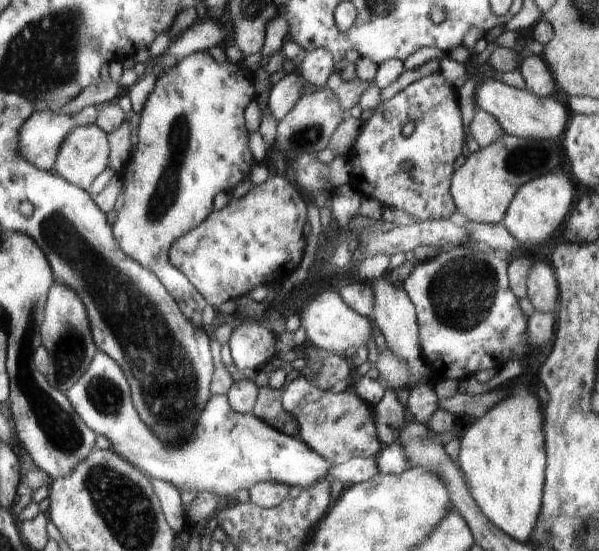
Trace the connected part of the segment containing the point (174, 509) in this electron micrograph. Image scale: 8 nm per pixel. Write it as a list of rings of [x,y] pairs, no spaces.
[[[151,479],[151,483],[172,530],[176,533],[182,533],[185,535],[187,523],[186,510],[183,505],[180,490],[178,490],[173,484],[161,481],[160,479]]]

